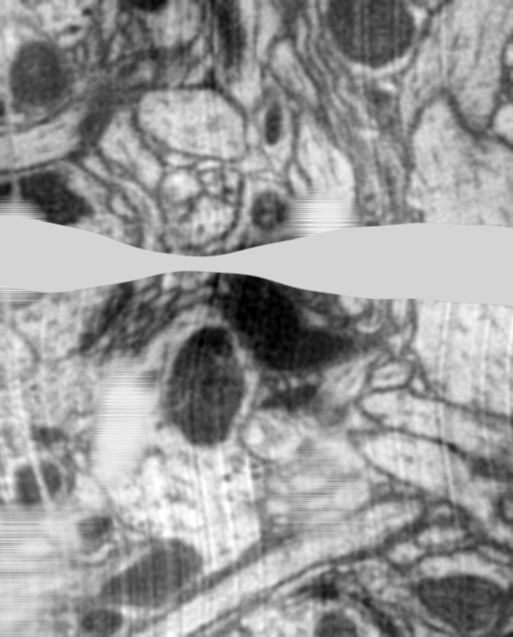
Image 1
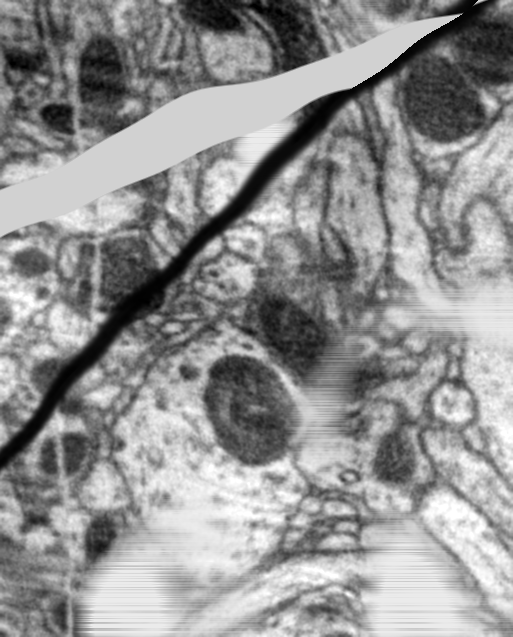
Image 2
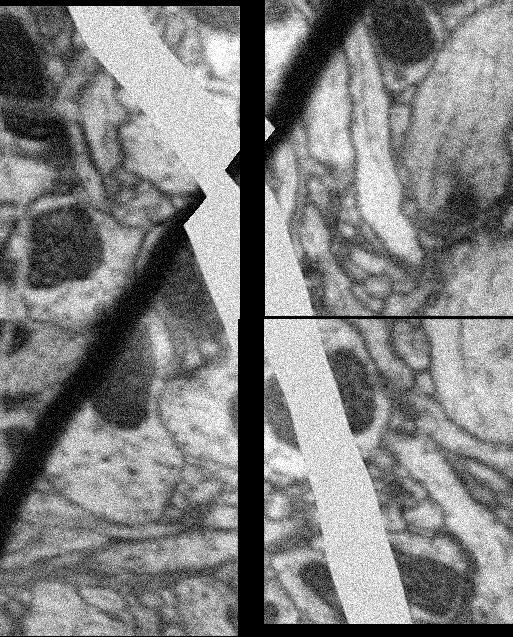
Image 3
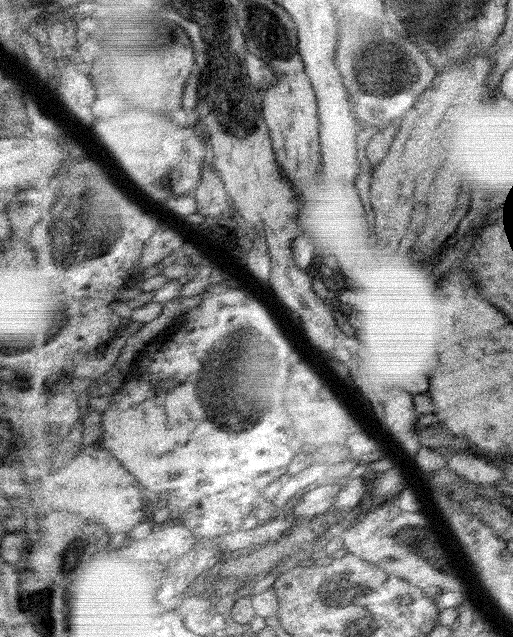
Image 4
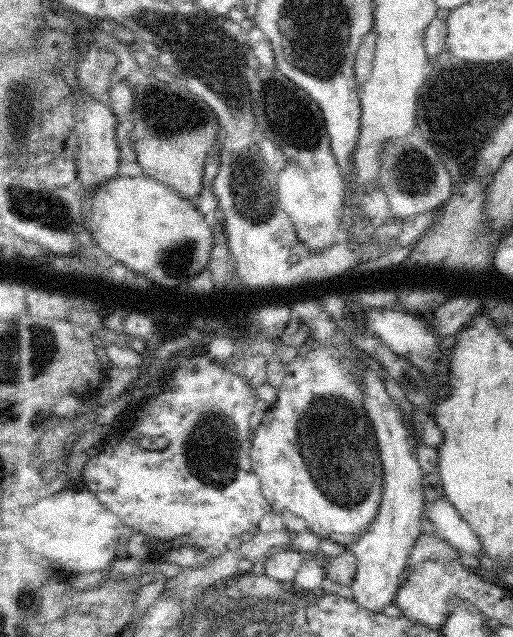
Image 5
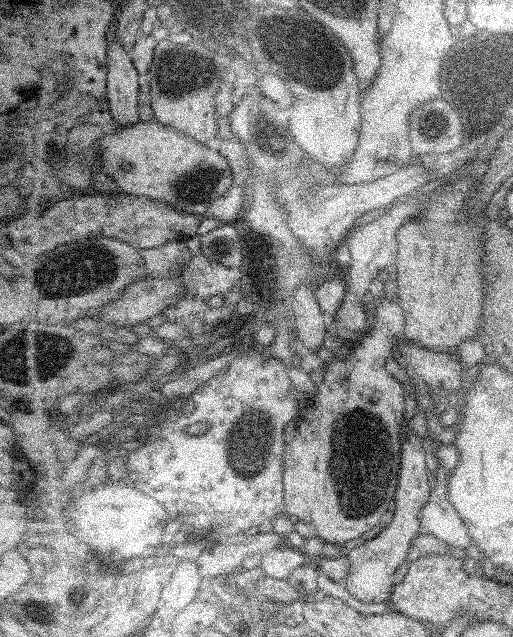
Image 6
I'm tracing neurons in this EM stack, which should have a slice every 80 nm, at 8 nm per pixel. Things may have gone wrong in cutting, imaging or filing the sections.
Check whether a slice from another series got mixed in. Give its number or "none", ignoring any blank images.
none

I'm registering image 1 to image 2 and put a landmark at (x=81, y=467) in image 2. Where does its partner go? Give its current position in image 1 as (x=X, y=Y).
(x=61, y=483)

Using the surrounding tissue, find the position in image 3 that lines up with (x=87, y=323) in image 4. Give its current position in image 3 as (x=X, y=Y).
(x=55, y=341)

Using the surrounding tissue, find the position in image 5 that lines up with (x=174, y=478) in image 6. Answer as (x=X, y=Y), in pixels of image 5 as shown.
(x=140, y=491)

